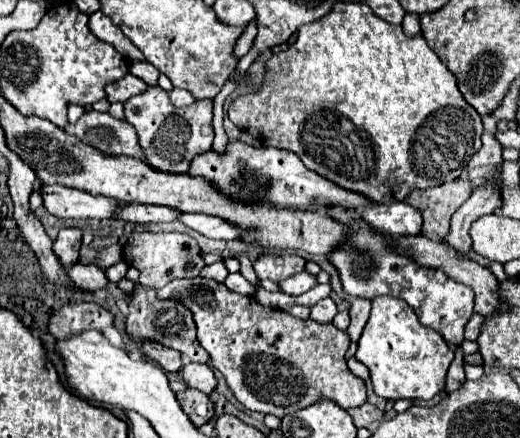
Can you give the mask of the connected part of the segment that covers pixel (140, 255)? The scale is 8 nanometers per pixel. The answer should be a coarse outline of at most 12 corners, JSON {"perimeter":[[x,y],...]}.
{"perimeter":[[132,233],[124,261],[138,283],[162,289],[198,277],[198,243],[186,233]]}

